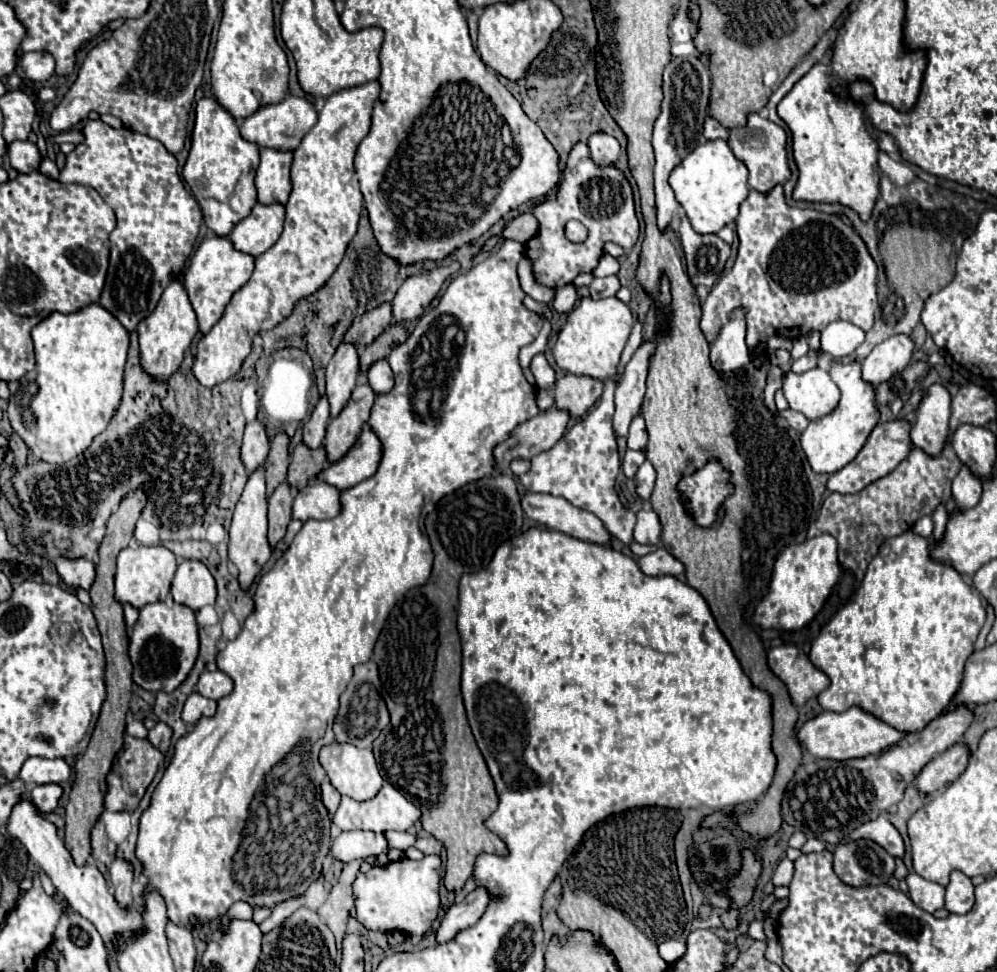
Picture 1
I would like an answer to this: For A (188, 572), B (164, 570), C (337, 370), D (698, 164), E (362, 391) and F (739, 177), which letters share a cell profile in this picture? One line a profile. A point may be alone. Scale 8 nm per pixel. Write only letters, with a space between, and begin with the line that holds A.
A
B
C
D F
E

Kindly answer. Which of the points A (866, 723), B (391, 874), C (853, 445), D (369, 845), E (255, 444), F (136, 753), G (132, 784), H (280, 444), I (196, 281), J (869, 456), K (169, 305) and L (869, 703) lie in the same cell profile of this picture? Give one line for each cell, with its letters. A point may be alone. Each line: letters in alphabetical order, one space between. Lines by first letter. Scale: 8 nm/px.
A
B
C
D
E
F G
H
I
J
K
L

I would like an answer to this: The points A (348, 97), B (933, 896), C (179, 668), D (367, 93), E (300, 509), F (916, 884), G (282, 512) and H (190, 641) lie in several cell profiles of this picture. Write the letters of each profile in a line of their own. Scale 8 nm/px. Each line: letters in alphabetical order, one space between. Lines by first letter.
A D
B F
C H
E
G

